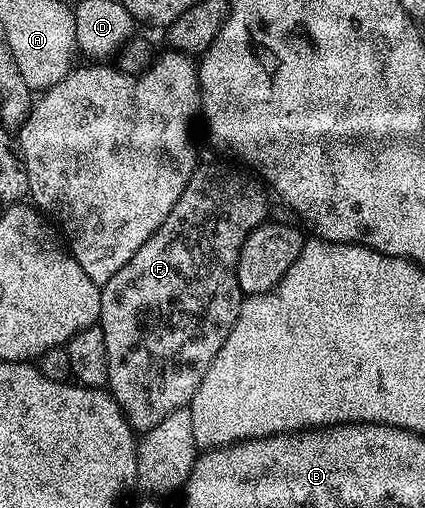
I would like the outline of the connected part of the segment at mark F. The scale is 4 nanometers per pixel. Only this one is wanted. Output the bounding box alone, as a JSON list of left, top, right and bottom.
[97,163,267,433]

